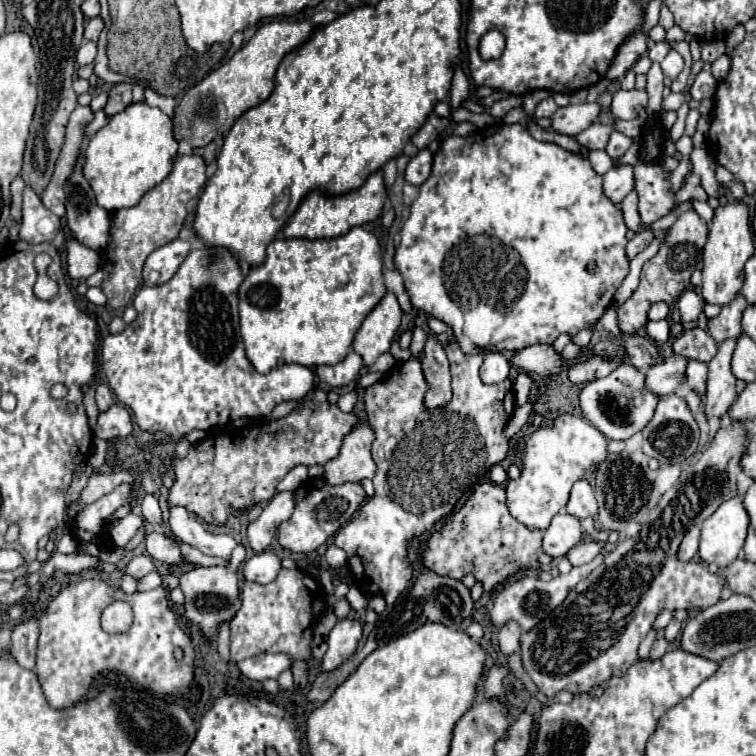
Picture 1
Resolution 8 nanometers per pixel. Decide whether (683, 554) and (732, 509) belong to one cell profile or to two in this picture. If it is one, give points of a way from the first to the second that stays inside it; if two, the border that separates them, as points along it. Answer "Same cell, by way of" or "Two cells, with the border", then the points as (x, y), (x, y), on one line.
Two cells, with the border (697, 557), (701, 537), (701, 528), (699, 525)

